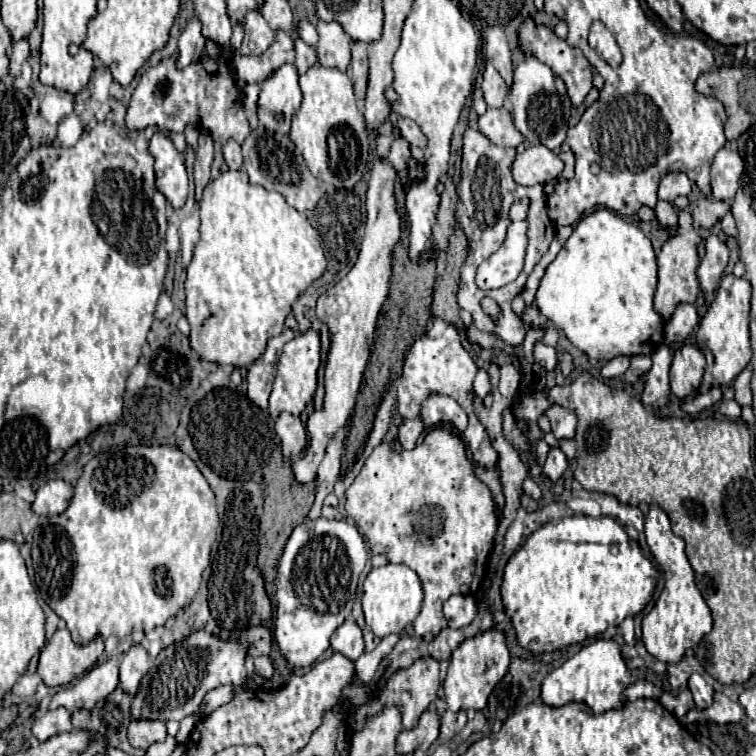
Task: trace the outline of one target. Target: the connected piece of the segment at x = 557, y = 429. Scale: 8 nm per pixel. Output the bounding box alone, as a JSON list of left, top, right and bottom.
[545,403,577,439]

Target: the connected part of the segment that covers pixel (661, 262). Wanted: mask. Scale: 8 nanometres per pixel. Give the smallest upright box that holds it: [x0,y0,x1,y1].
[653,211,699,319]

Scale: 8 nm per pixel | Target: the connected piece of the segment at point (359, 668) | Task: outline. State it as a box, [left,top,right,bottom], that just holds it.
[353,635,399,685]

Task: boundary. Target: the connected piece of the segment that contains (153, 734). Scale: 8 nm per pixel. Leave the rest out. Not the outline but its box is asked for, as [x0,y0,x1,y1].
[129,719,167,749]

